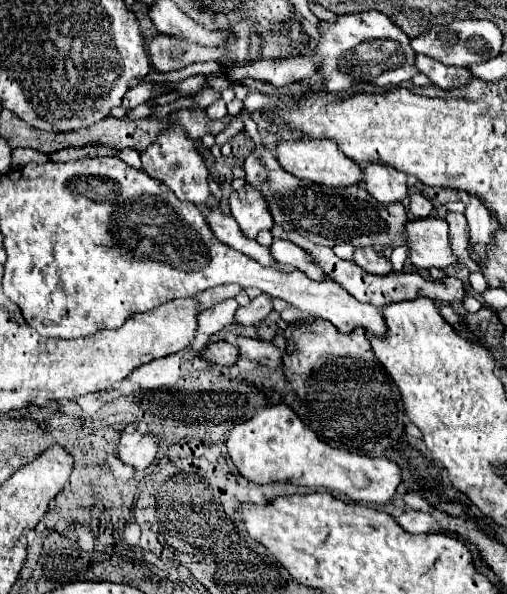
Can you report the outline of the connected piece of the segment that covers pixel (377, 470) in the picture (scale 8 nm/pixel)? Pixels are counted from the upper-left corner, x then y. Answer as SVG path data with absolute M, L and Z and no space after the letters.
M283 403L257 409L249 421L237 425L229 433L225 445L237 471L251 483L287 481L303 487L321 487L365 505L389 503L397 485L401 483L401 469L393 461L371 459L327 445L303 425L291 407Z

